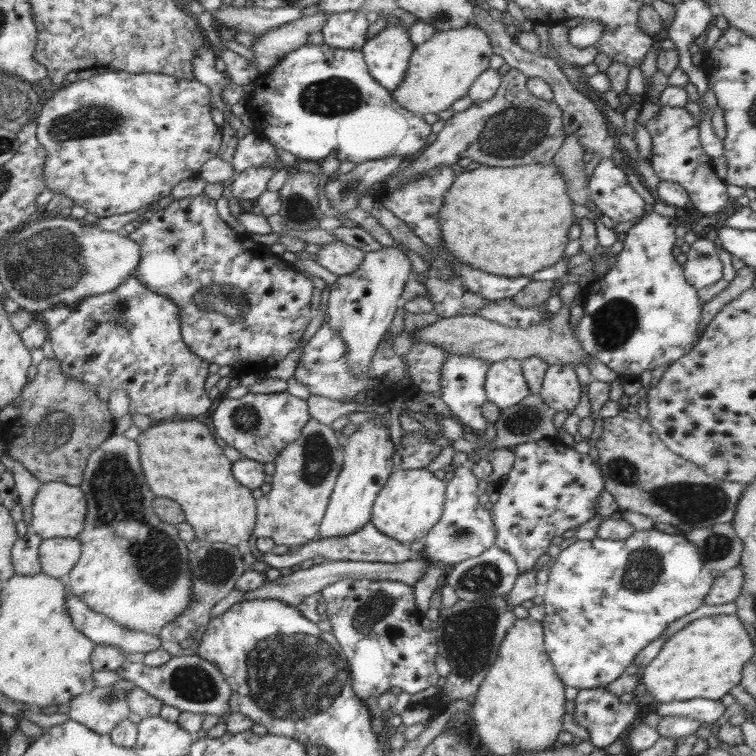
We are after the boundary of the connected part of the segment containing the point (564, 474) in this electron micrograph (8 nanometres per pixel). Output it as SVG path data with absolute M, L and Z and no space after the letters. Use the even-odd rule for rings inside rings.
M556 438L517 444L511 449L515 454L514 466L507 474L506 482L497 488L499 499L493 504L491 517L496 527L494 545L510 554L516 561L519 572L524 574L535 568L538 558L548 552L548 546L554 536L561 536L566 530L586 524L597 514L597 500L605 489L605 480L589 454L578 453Z

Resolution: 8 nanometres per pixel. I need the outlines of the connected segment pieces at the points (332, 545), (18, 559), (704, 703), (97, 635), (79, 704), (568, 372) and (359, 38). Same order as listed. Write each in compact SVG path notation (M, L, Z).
M369 520L362 528L359 528L352 534L335 536L335 538L312 539L312 542L293 548L282 555L268 551L260 556L260 560L266 562L271 568L282 569L292 567L296 569L304 560L313 560L314 556L323 556L328 561L349 560L400 563L416 557L416 554L409 549L407 544L382 534Z
M28 530L24 536L17 537L11 550L11 563L15 574L32 576L41 572L39 546L42 539L33 530Z
M694 698L693 700L659 703L658 706L656 705L655 712L662 717L687 716L700 720L703 724L712 724L717 722L726 709L728 708L721 701Z
M68 592L65 606L72 617L72 625L96 645L112 645L125 654L146 654L161 648L159 636L130 631L109 616L90 610L75 594Z
M117 686L94 688L88 693L74 698L64 710L69 718L97 732L109 732L121 721L128 718L128 691L118 690Z
M549 365L545 372L543 385L539 394L542 400L556 412L568 410L571 413L579 403L581 396L581 385L576 377L576 372L571 365Z
M361 10L331 14L323 26L323 42L334 48L360 51L367 41L368 25Z

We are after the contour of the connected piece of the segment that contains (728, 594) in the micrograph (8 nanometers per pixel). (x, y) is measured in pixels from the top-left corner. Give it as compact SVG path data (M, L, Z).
M741 564L725 570L713 580L710 592L705 598L705 603L716 606L735 602L736 597L741 593L743 580Z

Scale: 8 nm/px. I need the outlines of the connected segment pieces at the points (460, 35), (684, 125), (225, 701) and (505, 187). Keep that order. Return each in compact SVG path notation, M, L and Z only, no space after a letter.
M477 25L435 33L430 40L414 47L414 52L409 58L404 80L391 92L392 98L402 108L413 112L419 117L423 117L424 114L430 114L430 112L438 114L442 110L448 110L456 100L468 94L474 80L489 68L488 62L492 54L490 38Z
M661 107L660 113L645 124L652 137L650 164L659 181L680 184L696 210L703 214L716 214L728 204L730 196L725 182L717 176L712 160L702 149L697 123L685 107Z
M197 655L172 657L166 664L158 667L125 660L117 673L124 680L130 680L137 688L158 698L165 706L176 708L180 712L204 716L216 714L221 717L222 721L232 714L229 704L232 689L216 665Z
M528 164L527 166L511 168L481 165L480 168L476 168L476 170L459 170L456 178L454 178L452 188L444 194L443 200L442 208L437 215L438 225L440 225L439 231L441 232L441 246L443 246L443 249L447 250L447 254L452 256L452 259L461 260L464 264L468 262L471 266L475 266L475 268L479 268L484 272L489 272L496 276L506 276L509 278L526 276L532 278L534 272L556 264L556 262L565 256L564 248L566 248L569 240L568 231L577 223L574 222L574 202L571 198L568 198L568 194L566 194L566 181L564 181L564 177L560 175L558 169L554 167L554 164Z

